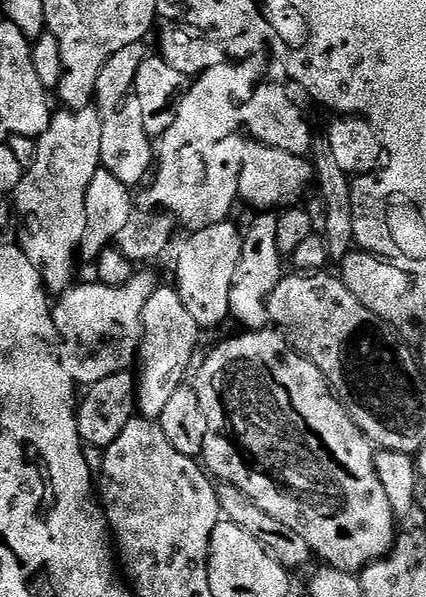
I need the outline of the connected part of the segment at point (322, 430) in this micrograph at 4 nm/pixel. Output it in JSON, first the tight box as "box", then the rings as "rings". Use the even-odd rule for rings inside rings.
{"box":[193,330,397,574],"rings":[[[247,330],[242,333],[244,336],[235,336],[228,344],[223,344],[203,365],[199,368],[199,377],[193,381],[193,387],[197,398],[201,398],[201,410],[205,410],[207,419],[207,433],[205,434],[205,446],[201,457],[206,471],[210,473],[216,481],[232,484],[241,490],[265,514],[272,518],[277,518],[284,526],[289,526],[305,542],[309,542],[312,553],[319,556],[324,565],[332,568],[340,568],[343,572],[354,572],[356,574],[363,571],[367,565],[375,560],[382,560],[391,551],[397,535],[397,519],[393,512],[393,507],[389,504],[389,497],[385,494],[385,487],[381,484],[375,465],[376,449],[373,447],[366,434],[360,430],[351,420],[346,408],[339,403],[339,397],[335,395],[332,387],[304,356],[299,355],[287,342],[287,337],[275,330]]]}

